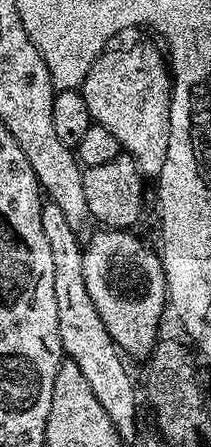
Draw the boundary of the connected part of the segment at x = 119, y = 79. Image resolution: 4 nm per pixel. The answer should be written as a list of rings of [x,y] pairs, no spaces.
[[[151,40],[124,48],[108,47],[89,66],[81,91],[92,121],[117,138],[120,149],[135,161],[141,175],[158,178],[169,154],[171,74],[160,45]]]

